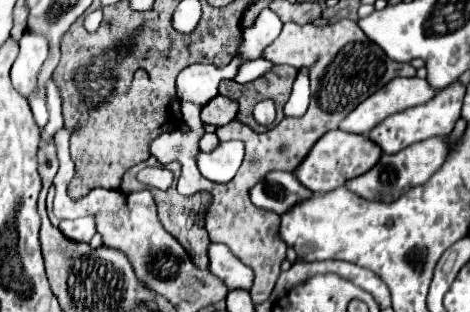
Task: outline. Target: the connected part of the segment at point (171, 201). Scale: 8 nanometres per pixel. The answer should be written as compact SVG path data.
M168 163L166 169L170 169L174 173L174 183L168 191L158 191L158 189L150 189L156 207L158 207L158 217L160 223L164 225L164 229L174 235L178 239L178 243L188 251L188 255L192 257L194 265L198 265L200 269L208 269L208 257L206 257L206 249L210 245L208 233L204 229L204 217L206 217L206 209L210 205L210 197L182 197L176 191L176 179L180 177L180 167L178 163Z

